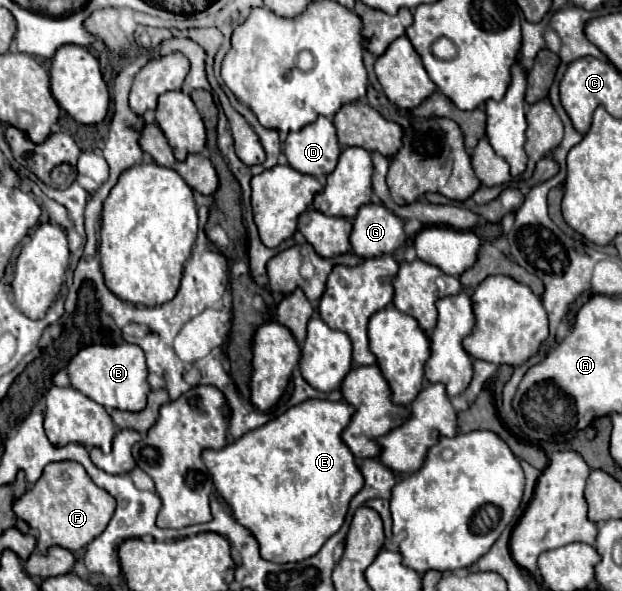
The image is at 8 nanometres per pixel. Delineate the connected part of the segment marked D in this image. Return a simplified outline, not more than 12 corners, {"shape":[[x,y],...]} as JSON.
{"shape":[[318,117],[284,141],[288,163],[306,175],[334,171],[336,127]]}

